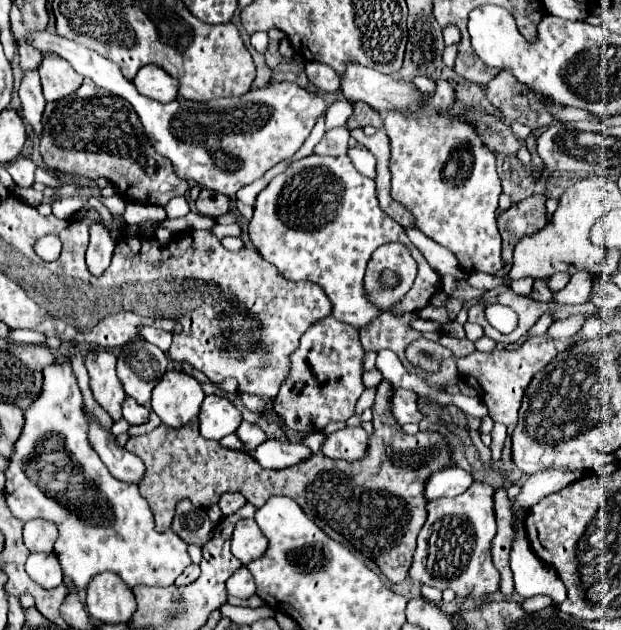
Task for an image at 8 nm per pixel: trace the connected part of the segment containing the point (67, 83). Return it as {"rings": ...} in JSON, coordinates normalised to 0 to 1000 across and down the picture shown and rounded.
{"rings":[[[72,89],[63,105],[63,121],[76,162],[118,149],[134,130],[134,121],[127,121],[114,102],[95,89]]]}

